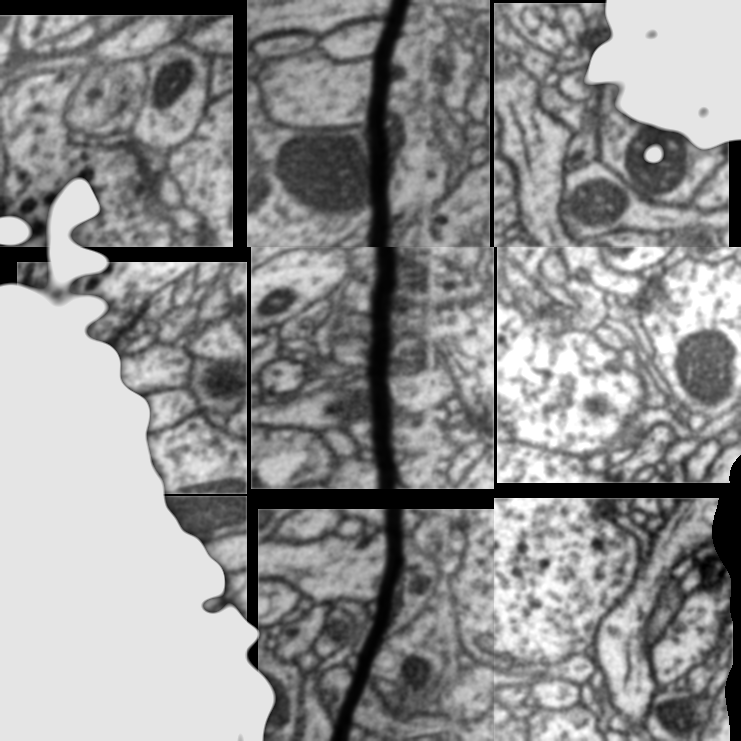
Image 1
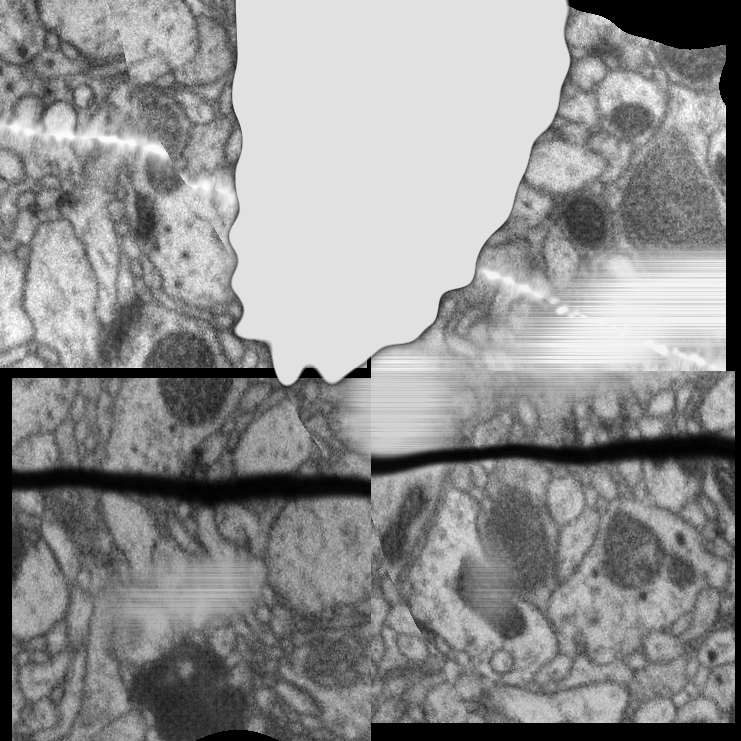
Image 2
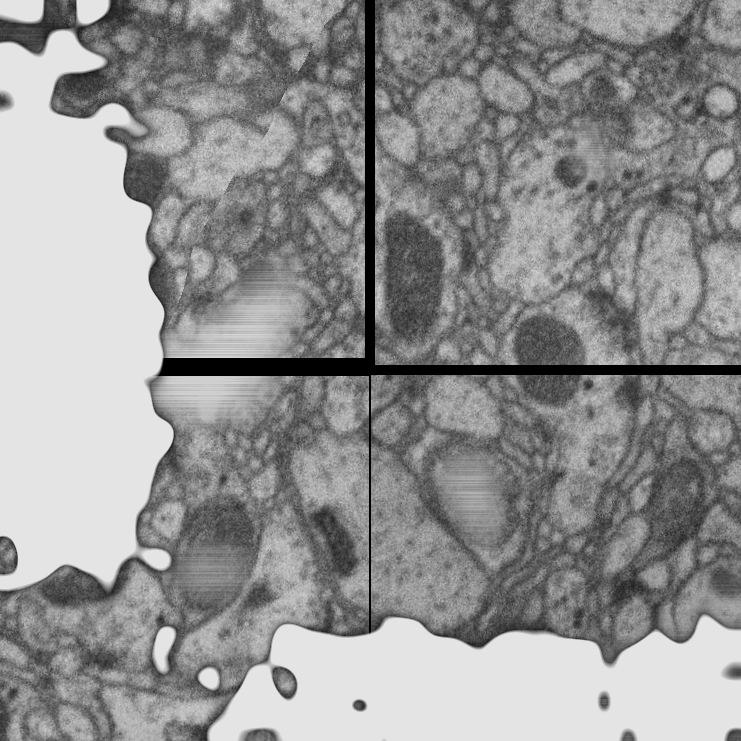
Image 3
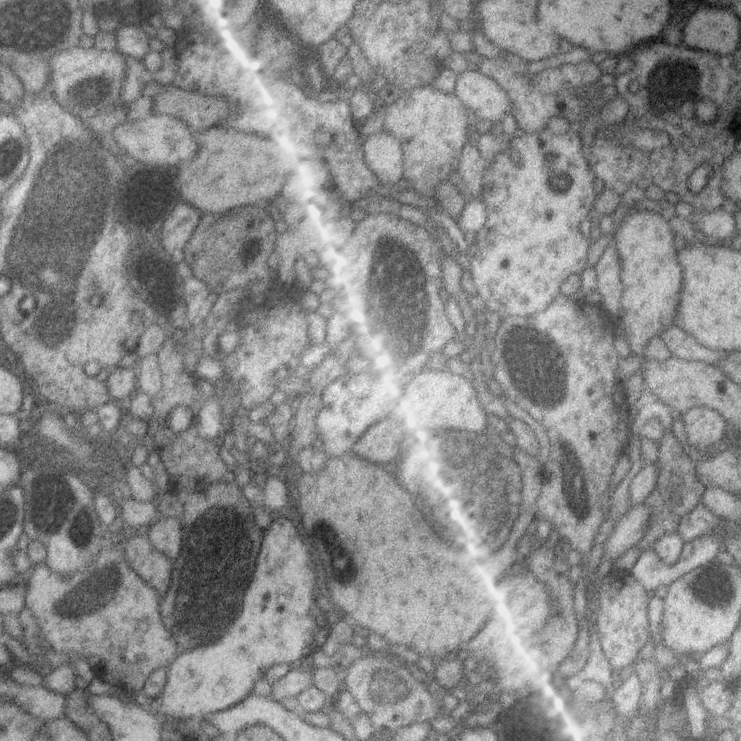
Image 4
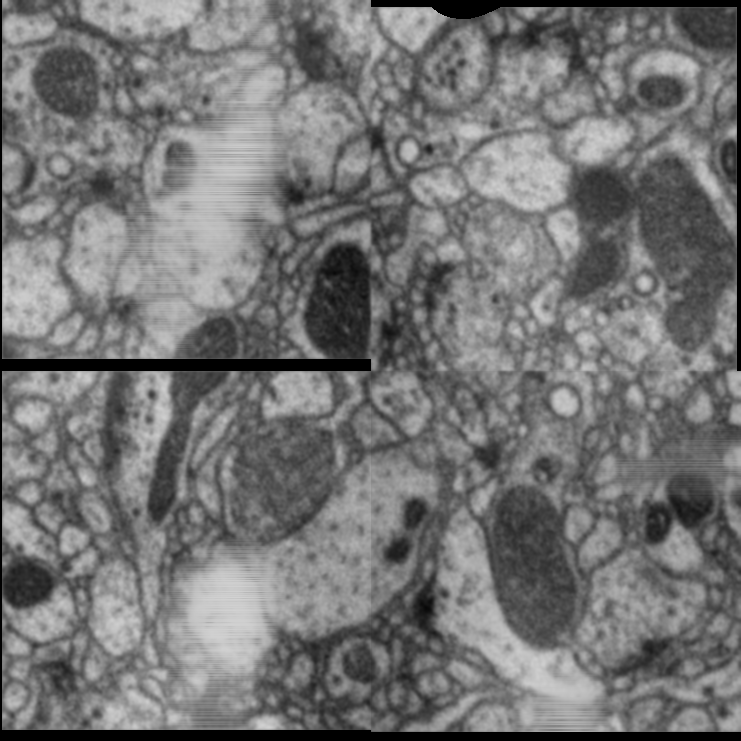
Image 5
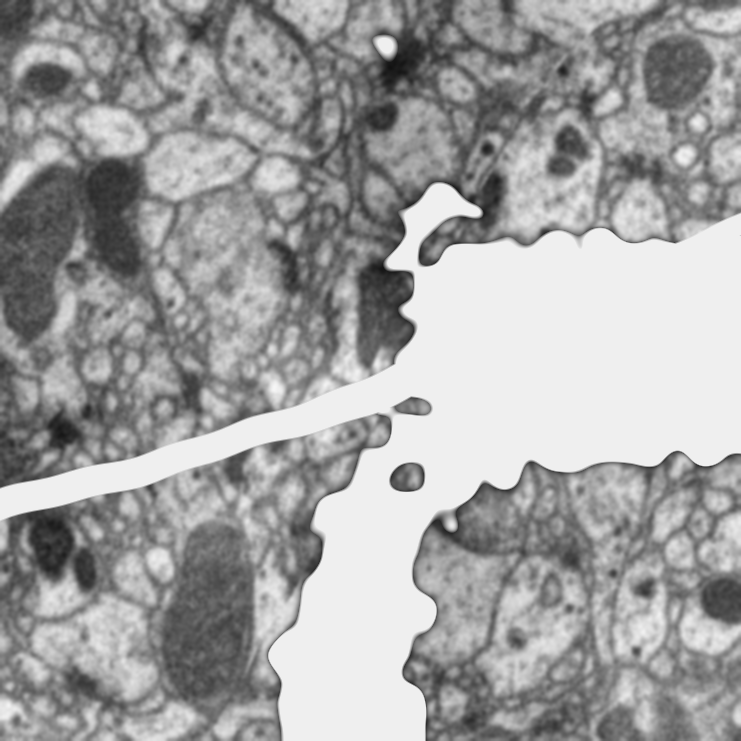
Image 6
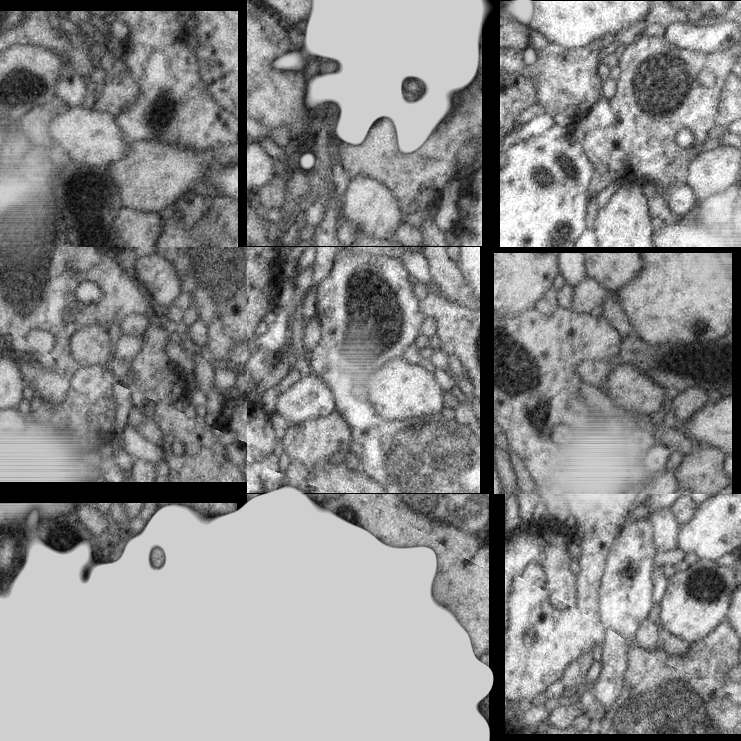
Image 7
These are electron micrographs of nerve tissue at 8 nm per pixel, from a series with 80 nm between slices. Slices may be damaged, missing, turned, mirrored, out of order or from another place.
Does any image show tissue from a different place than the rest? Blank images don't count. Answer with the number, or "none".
1

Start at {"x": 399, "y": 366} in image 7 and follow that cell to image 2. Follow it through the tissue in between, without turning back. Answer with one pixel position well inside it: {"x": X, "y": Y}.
{"x": 279, "y": 441}

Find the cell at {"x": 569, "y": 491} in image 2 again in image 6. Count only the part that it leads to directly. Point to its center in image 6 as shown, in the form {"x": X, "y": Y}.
{"x": 161, "y": 560}

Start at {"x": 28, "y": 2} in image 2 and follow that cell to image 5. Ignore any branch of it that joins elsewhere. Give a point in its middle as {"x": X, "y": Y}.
{"x": 18, "y": 29}

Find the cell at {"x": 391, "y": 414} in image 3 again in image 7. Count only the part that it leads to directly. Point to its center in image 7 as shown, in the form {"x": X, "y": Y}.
{"x": 309, "y": 442}

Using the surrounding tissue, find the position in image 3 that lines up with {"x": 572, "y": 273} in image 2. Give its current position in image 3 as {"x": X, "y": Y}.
{"x": 156, "y": 235}

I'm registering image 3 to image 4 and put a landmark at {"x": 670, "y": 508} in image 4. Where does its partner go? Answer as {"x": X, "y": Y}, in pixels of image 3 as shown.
{"x": 681, "y": 507}

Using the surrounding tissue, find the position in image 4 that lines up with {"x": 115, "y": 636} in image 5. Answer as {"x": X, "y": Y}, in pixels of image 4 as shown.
{"x": 623, "y": 641}

